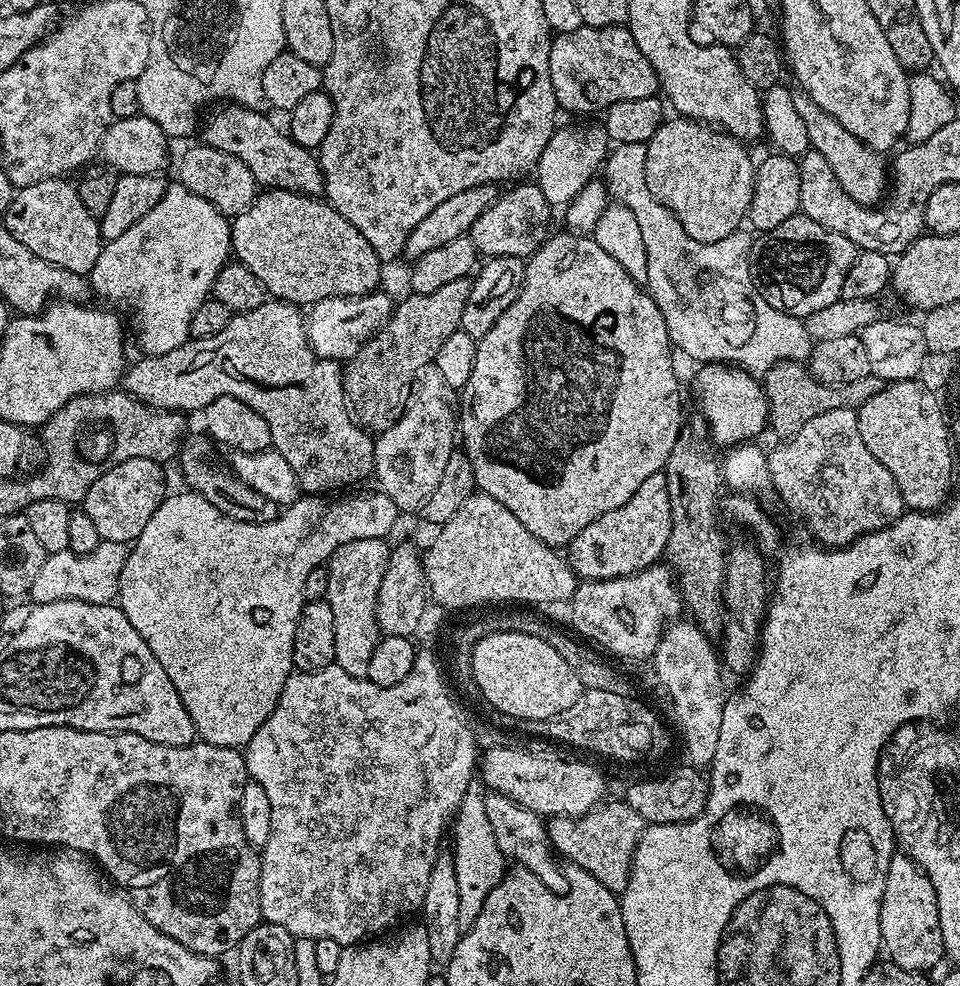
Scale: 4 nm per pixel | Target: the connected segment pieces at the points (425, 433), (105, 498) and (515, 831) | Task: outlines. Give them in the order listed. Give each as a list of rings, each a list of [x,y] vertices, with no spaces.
[[[435,363],[428,364],[418,376],[418,383],[409,395],[408,405],[404,408],[402,418],[394,422],[386,431],[379,433],[374,440],[374,480],[377,480],[379,491],[386,493],[390,502],[398,506],[401,513],[416,514],[423,509],[425,502],[434,494],[434,486],[446,467],[454,445],[458,440],[458,392],[457,389],[446,386],[442,374],[438,374]]]
[[[130,458],[127,462],[118,462],[118,466],[104,469],[98,482],[94,482],[94,486],[90,486],[90,490],[86,490],[86,498],[82,501],[82,510],[86,514],[90,514],[90,519],[94,522],[94,527],[97,528],[101,540],[131,545],[140,537],[142,530],[146,530],[146,522],[150,522],[150,518],[154,518],[154,510],[158,510],[158,506],[164,501],[166,495],[164,468],[165,465],[159,460]]]
[[[493,791],[485,795],[484,805],[494,842],[498,842],[498,850],[502,850],[505,861],[530,870],[530,874],[534,874],[534,878],[538,878],[538,882],[542,882],[542,886],[546,886],[551,892],[567,892],[568,873],[562,867],[558,853],[552,847],[552,841],[548,839],[548,830],[542,817],[534,810],[526,810],[526,806],[514,802],[514,798],[506,798],[506,794]]]

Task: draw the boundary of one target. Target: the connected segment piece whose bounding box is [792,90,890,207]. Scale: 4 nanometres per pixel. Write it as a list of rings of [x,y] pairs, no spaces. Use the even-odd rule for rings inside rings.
[[[798,90],[792,96],[797,113],[802,122],[805,123],[809,147],[822,154],[830,164],[830,170],[838,179],[838,184],[842,186],[842,190],[845,190],[846,194],[850,195],[850,198],[854,198],[859,204],[868,207],[879,205],[888,190],[886,182],[888,180],[889,183],[890,180],[889,175],[887,178],[885,172],[885,157],[872,148],[866,147],[860,139],[851,134],[850,130],[846,130],[840,122],[835,121],[834,118],[830,117],[830,114],[822,110],[809,95]]]

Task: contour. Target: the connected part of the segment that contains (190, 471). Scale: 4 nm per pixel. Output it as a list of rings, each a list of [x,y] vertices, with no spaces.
[[[189,435],[184,443],[180,445],[178,465],[180,464],[180,472],[184,475],[185,482],[188,483],[185,485],[202,498],[206,498],[206,502],[210,502],[210,506],[222,510],[224,516],[234,518],[238,522],[261,524],[262,522],[275,520],[278,515],[276,504],[269,498],[264,498],[262,494],[258,494],[246,482],[240,481],[227,467],[224,469],[212,464],[213,441],[207,435],[199,435]]]

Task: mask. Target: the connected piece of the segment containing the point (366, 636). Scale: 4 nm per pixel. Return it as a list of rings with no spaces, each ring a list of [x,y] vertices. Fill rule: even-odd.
[[[362,538],[358,542],[346,542],[346,546],[339,548],[326,565],[330,578],[326,608],[334,614],[334,663],[355,680],[367,677],[374,646],[378,646],[382,635],[376,607],[378,586],[382,586],[389,551],[387,539]]]

